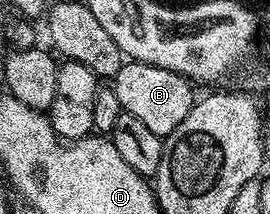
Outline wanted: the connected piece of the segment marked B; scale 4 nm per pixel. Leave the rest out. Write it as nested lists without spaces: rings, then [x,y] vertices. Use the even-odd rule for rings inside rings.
[[[139,60],[123,63],[119,72],[112,77],[112,87],[116,98],[120,98],[122,111],[132,114],[132,118],[140,118],[140,122],[144,122],[152,134],[163,138],[172,134],[172,130],[176,130],[176,126],[188,118],[196,103],[195,85],[185,76]]]

